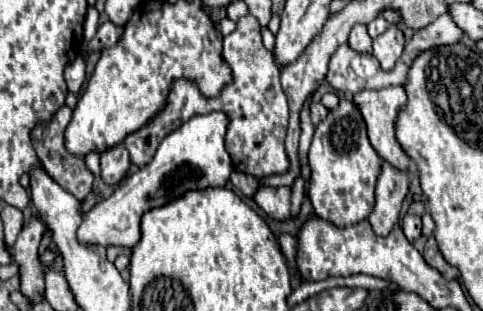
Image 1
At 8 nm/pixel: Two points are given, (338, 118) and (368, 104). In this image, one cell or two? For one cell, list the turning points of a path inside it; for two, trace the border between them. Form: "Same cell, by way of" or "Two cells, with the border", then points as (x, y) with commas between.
Two cells, with the border (352, 96), (355, 105), (357, 105), (363, 116), (369, 141), (376, 154), (379, 154), (379, 157), (384, 162)

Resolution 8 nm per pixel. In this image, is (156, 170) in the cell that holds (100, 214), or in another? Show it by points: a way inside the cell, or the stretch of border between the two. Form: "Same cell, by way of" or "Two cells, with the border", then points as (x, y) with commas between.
Same cell, by way of (102, 216), (135, 191)

